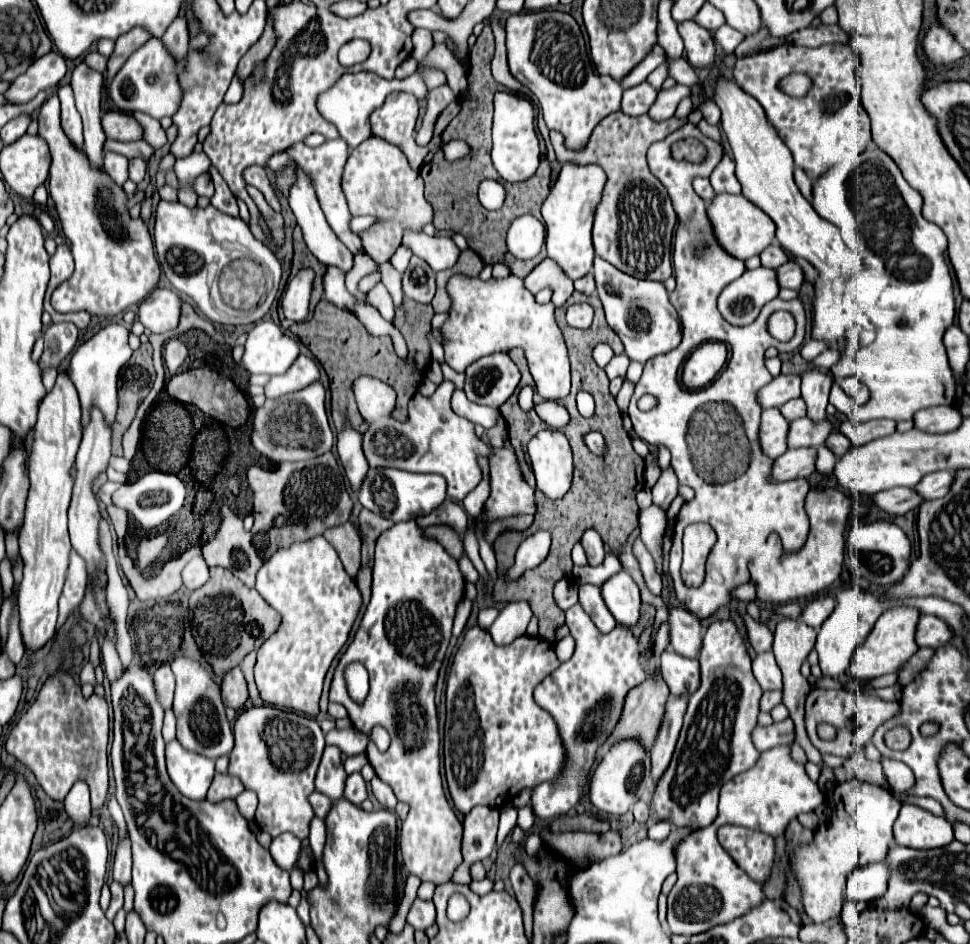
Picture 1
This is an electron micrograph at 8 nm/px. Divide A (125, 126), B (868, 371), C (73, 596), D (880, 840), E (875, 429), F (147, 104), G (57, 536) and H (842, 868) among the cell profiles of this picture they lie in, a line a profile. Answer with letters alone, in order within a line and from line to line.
A
B
C
D H
E
F
G

